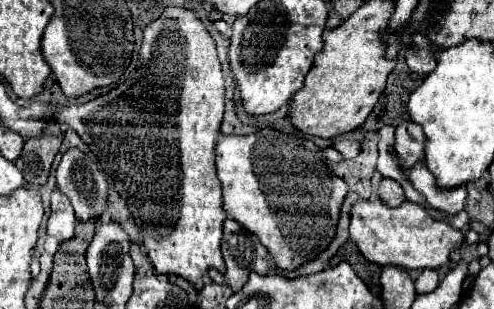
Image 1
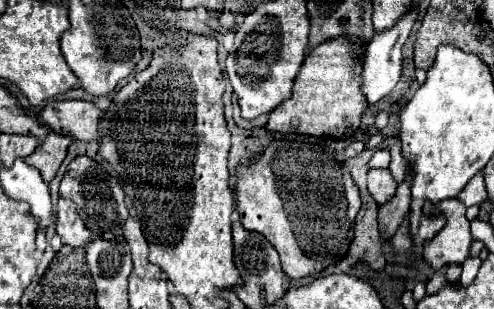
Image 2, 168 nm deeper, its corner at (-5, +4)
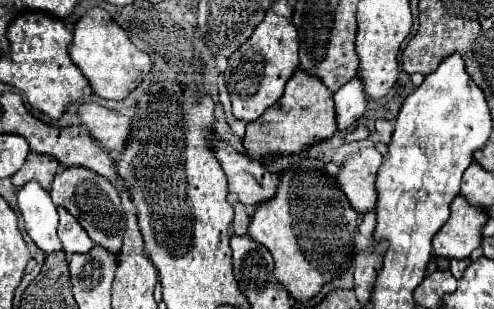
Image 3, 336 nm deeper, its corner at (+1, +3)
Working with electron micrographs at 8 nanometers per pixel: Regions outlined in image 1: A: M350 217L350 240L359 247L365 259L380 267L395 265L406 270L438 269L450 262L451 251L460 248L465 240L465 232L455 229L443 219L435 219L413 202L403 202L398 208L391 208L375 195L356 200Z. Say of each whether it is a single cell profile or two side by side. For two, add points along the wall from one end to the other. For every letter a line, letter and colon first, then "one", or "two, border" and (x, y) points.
A: one

